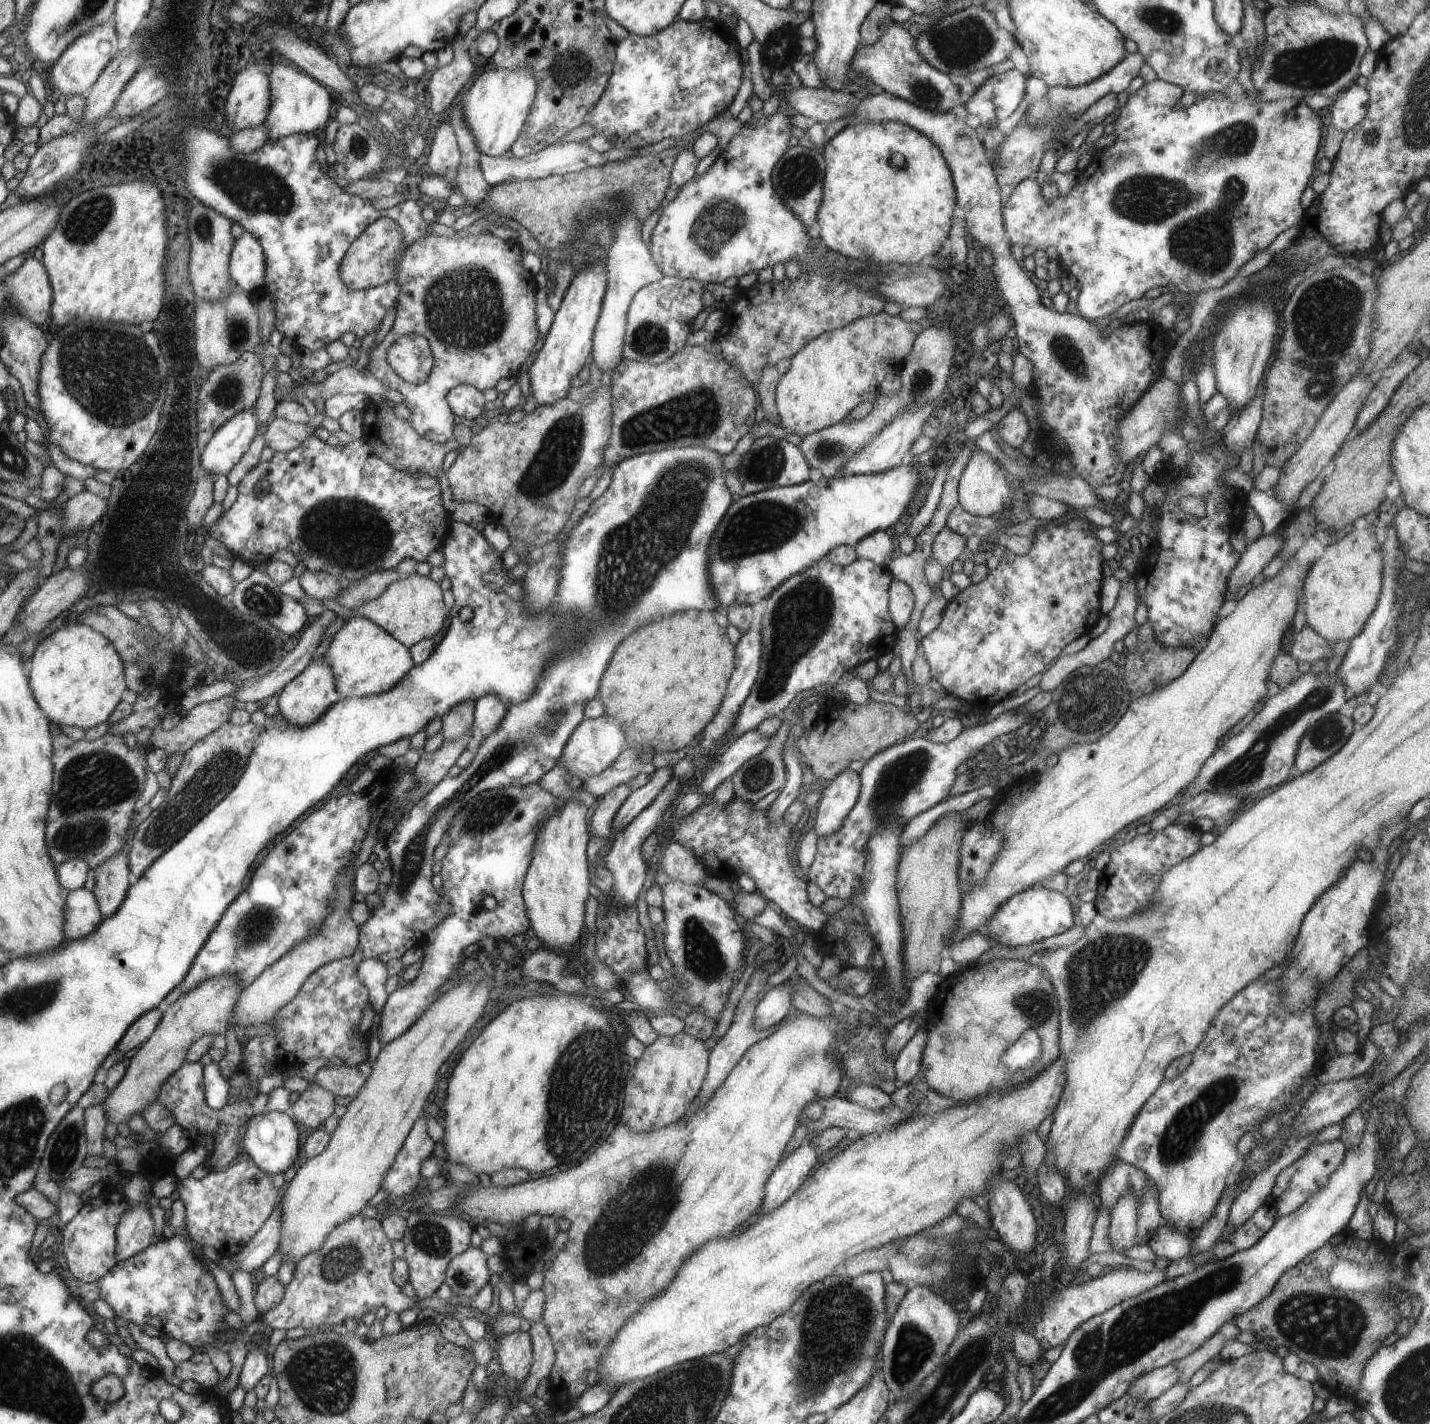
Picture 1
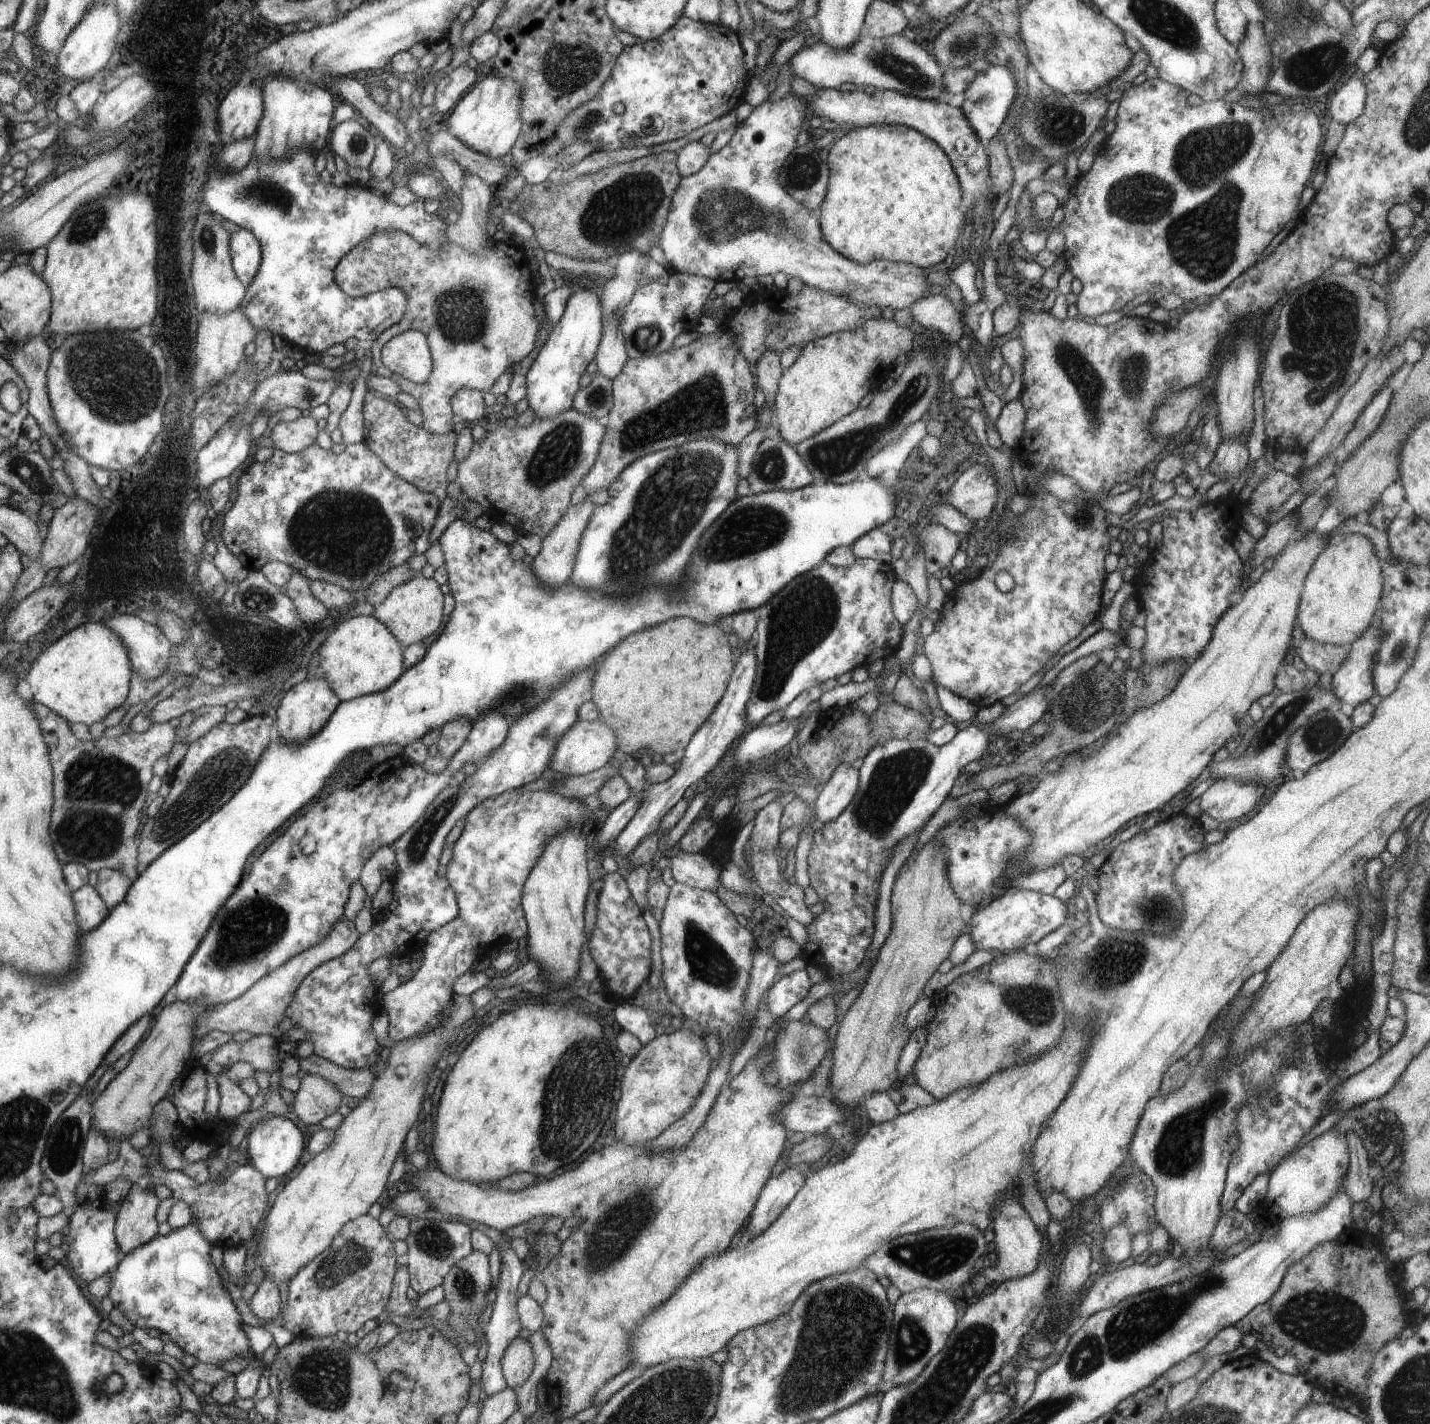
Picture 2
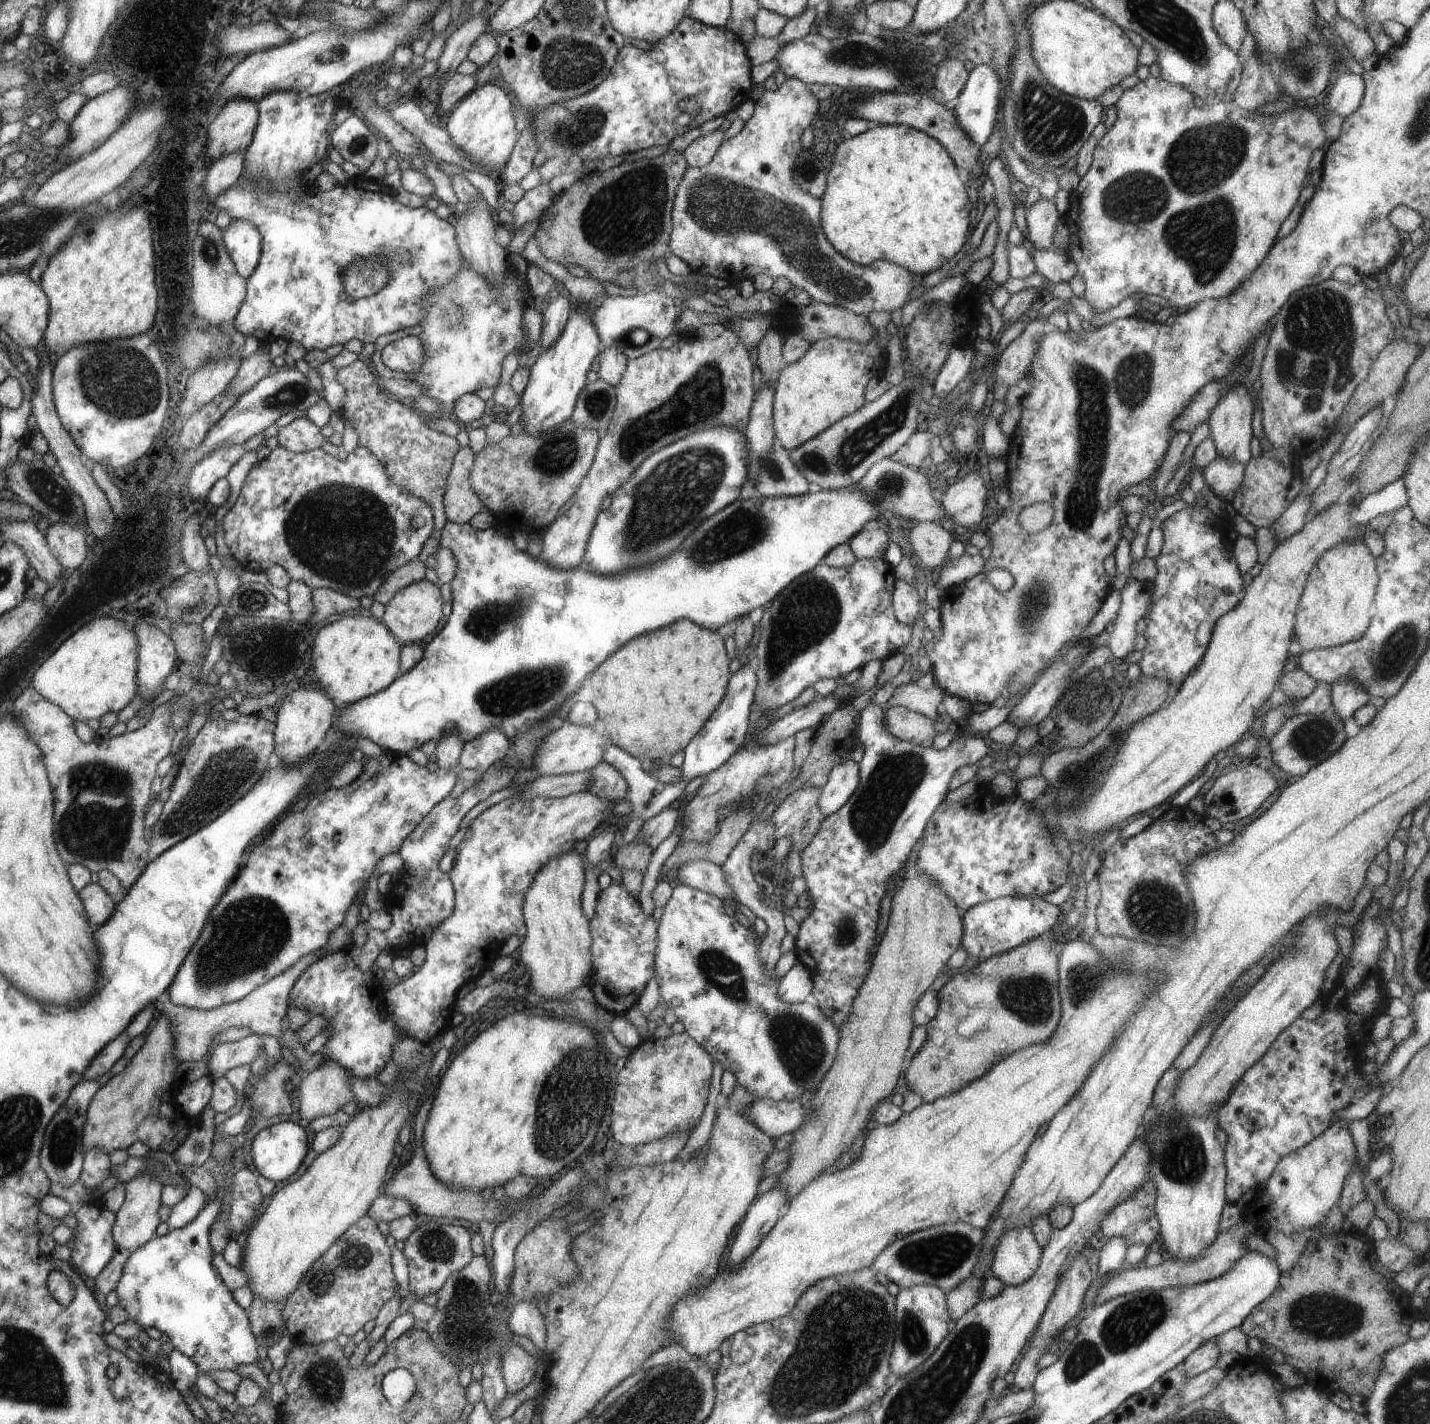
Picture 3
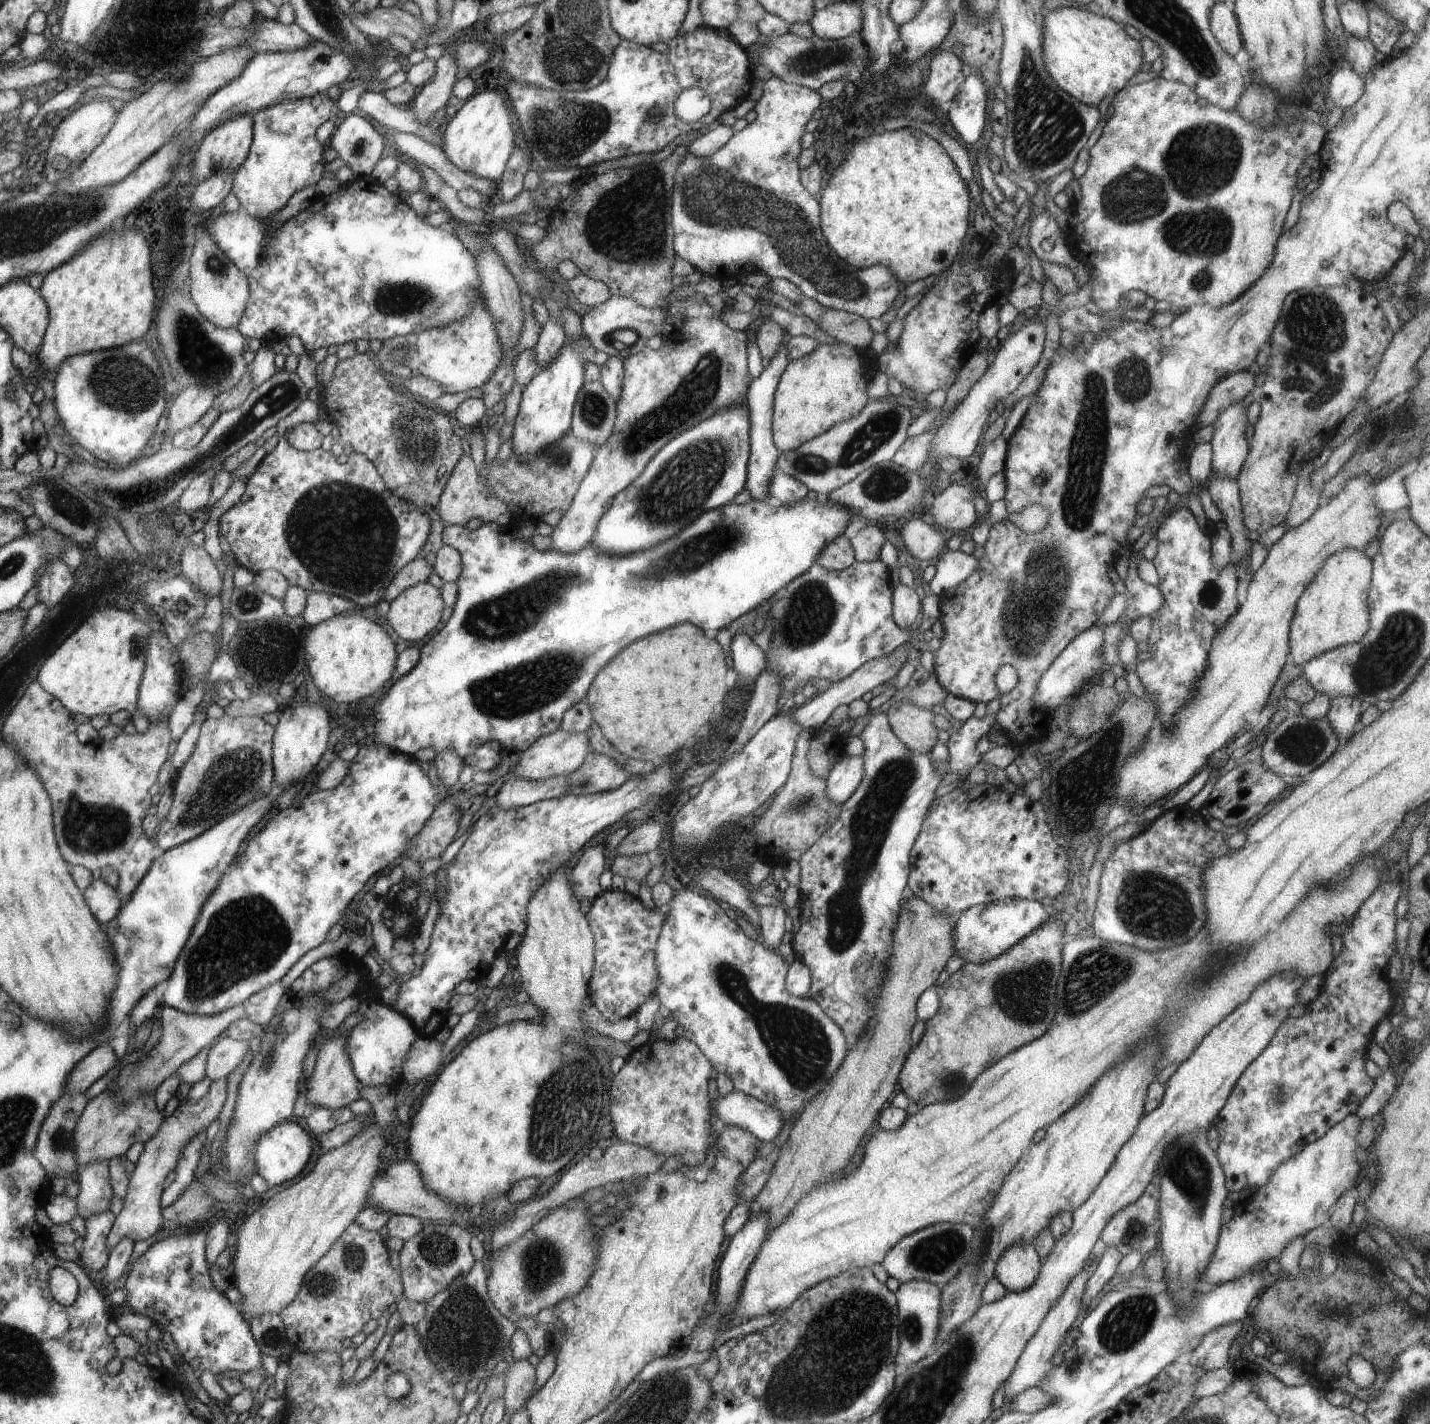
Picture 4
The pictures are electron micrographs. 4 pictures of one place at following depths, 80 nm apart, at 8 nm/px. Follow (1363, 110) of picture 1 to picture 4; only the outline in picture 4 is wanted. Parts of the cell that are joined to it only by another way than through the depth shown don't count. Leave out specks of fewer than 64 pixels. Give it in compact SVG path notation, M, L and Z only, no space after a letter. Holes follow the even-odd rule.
M1336 69L1328 82L1330 101L1338 106L1350 108L1364 94L1365 82L1352 69Z

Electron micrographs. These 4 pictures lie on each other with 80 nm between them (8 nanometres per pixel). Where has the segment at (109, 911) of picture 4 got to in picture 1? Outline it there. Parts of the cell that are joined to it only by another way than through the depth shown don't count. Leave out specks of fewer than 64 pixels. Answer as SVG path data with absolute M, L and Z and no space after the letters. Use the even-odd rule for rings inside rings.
M82 887L70 891L65 899L65 935L67 940L78 940L94 933L105 918L100 903L97 901L97 895L86 887Z

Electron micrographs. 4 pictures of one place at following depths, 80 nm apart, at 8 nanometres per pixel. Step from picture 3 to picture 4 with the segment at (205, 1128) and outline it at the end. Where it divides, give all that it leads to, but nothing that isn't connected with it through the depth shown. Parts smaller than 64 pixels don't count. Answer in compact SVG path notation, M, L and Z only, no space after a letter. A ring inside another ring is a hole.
M206 1129L198 1132L198 1134L186 1144L184 1150L182 1150L182 1154L180 1154L180 1158L178 1158L178 1162L176 1162L176 1178L174 1182L172 1182L172 1185L162 1193L162 1208L170 1206L176 1199L179 1199L184 1189L191 1183L191 1180L194 1178L194 1171L198 1166L198 1162L200 1162L200 1155L204 1148L205 1141Z

